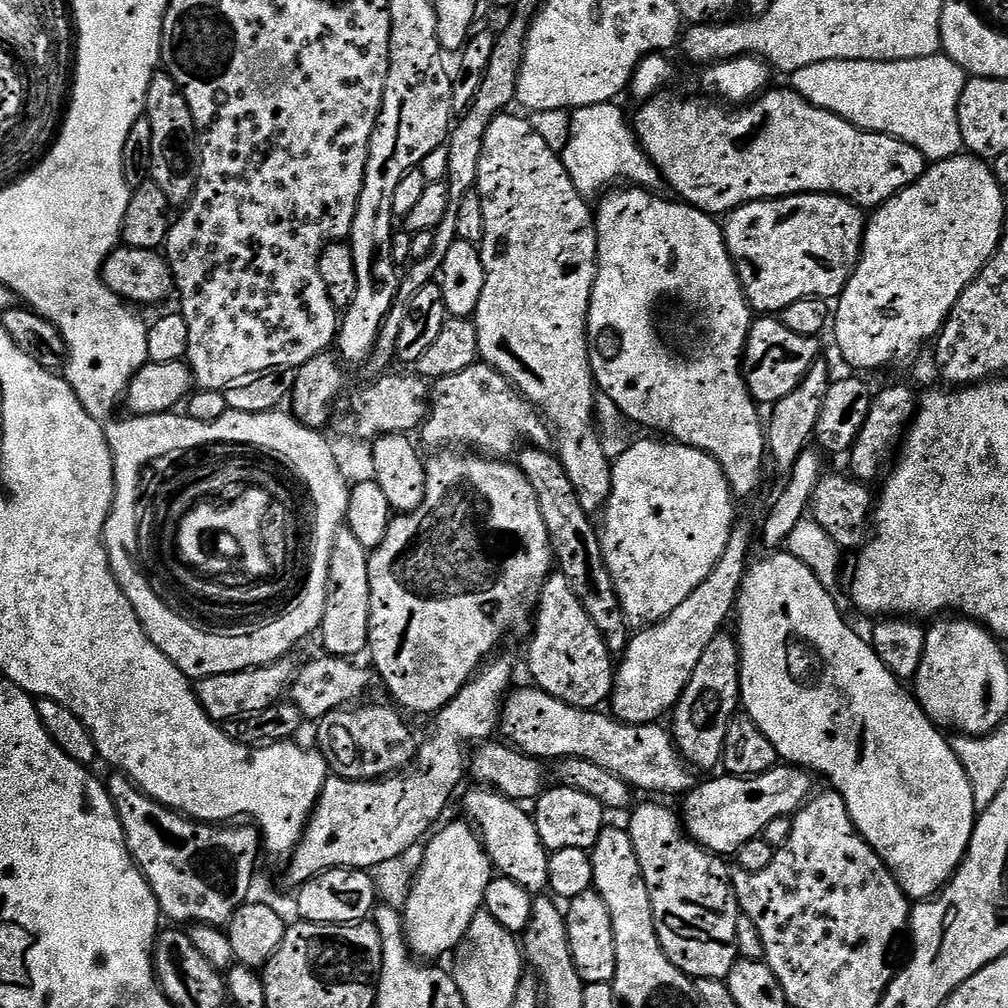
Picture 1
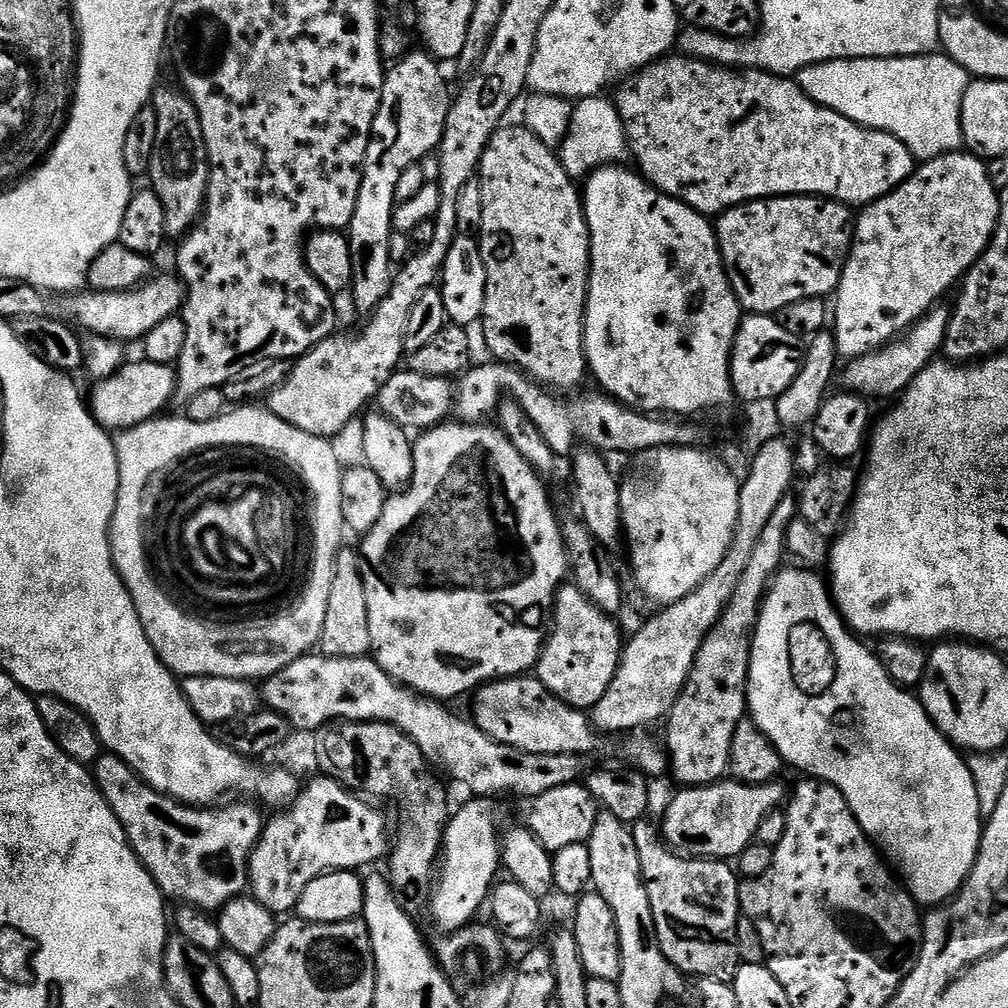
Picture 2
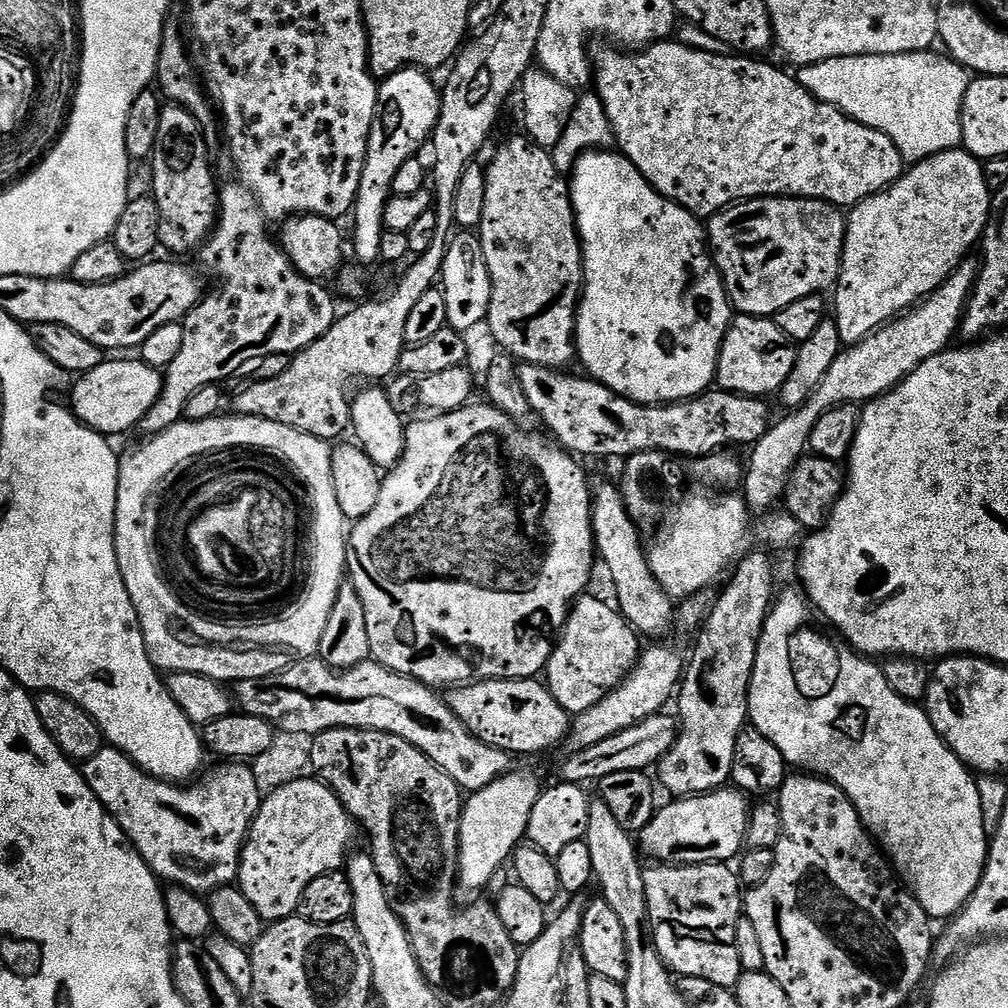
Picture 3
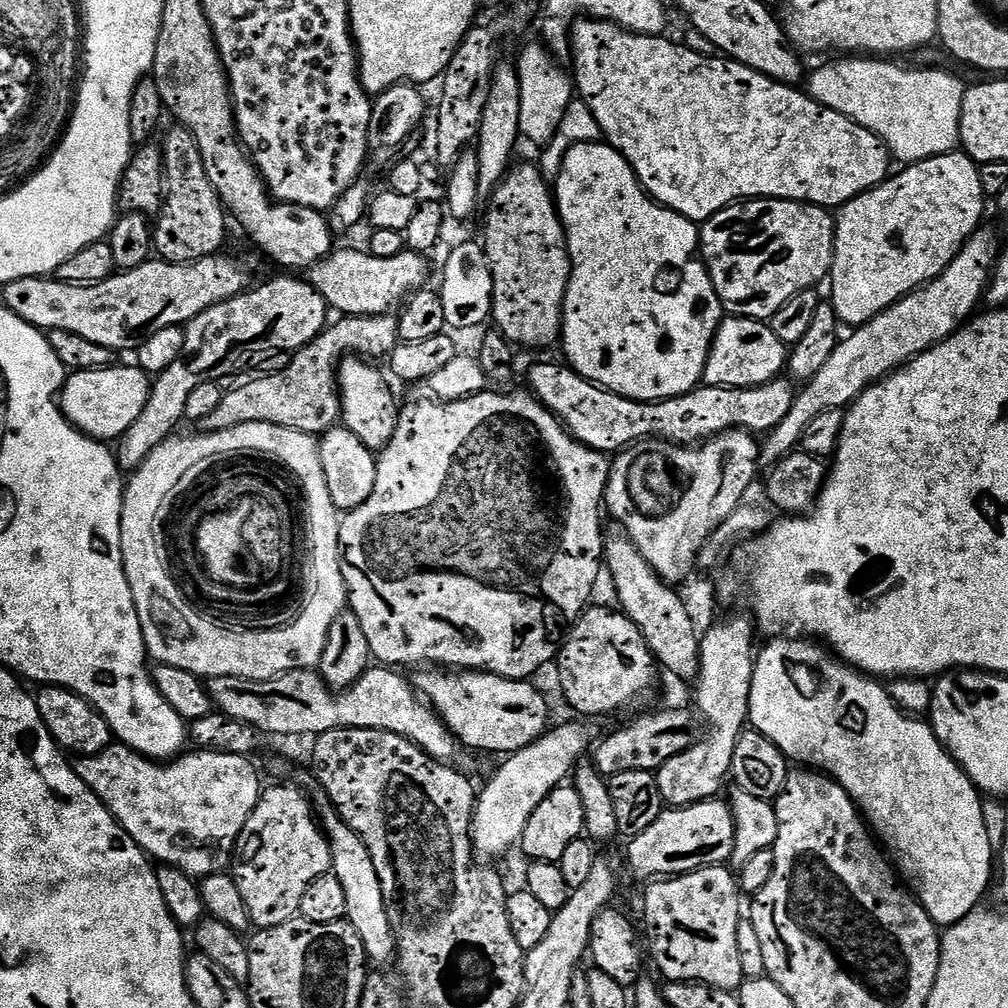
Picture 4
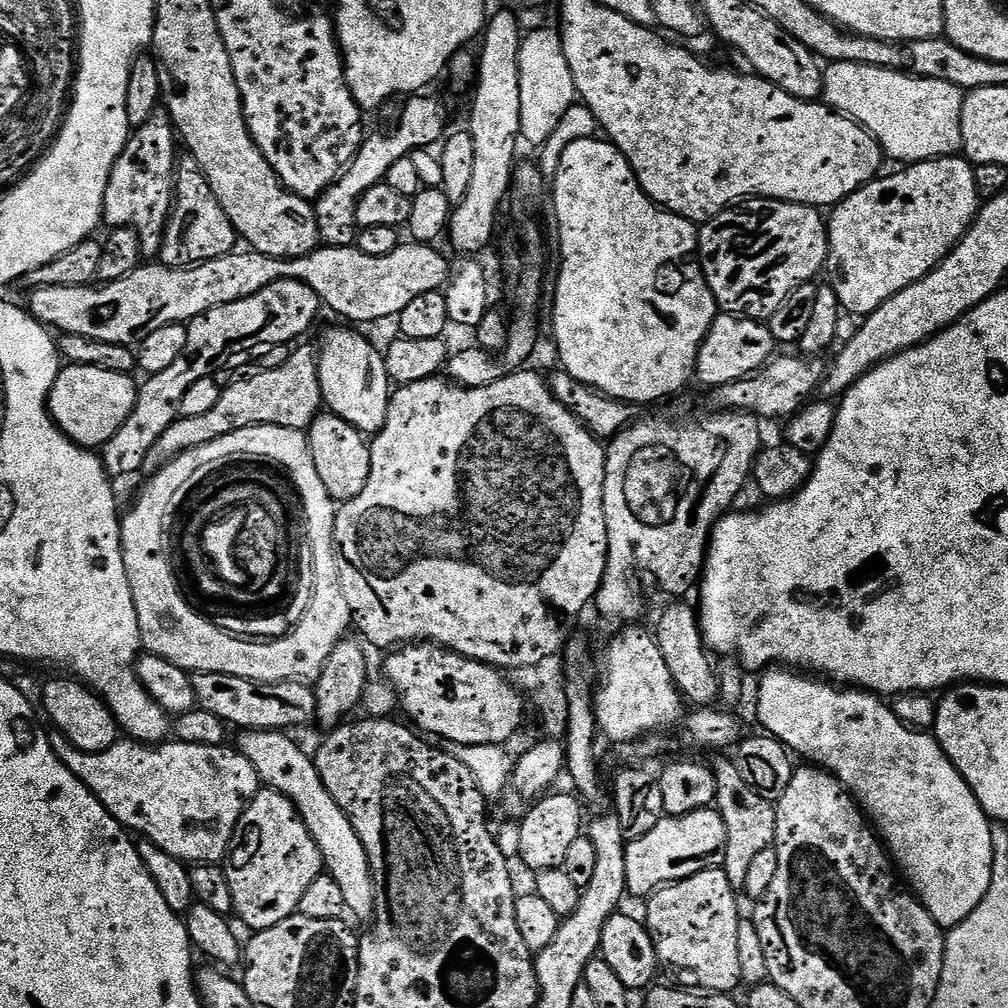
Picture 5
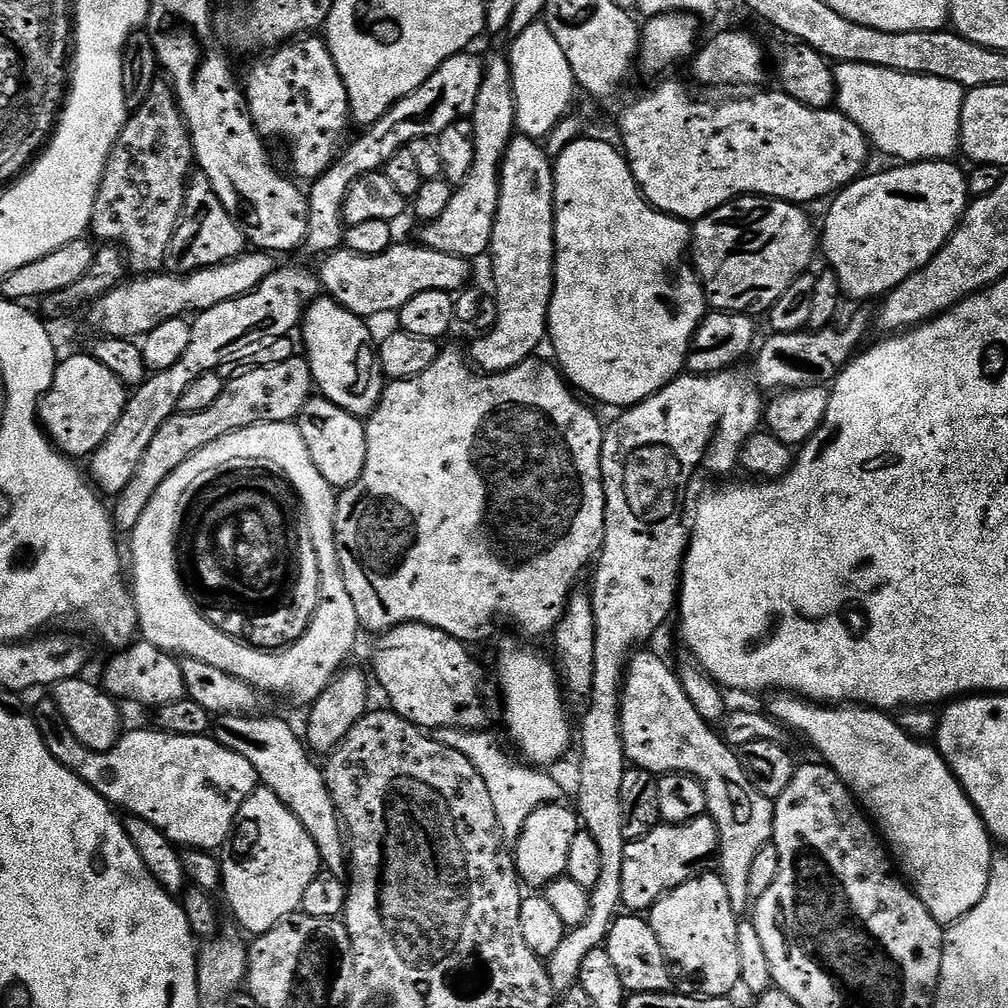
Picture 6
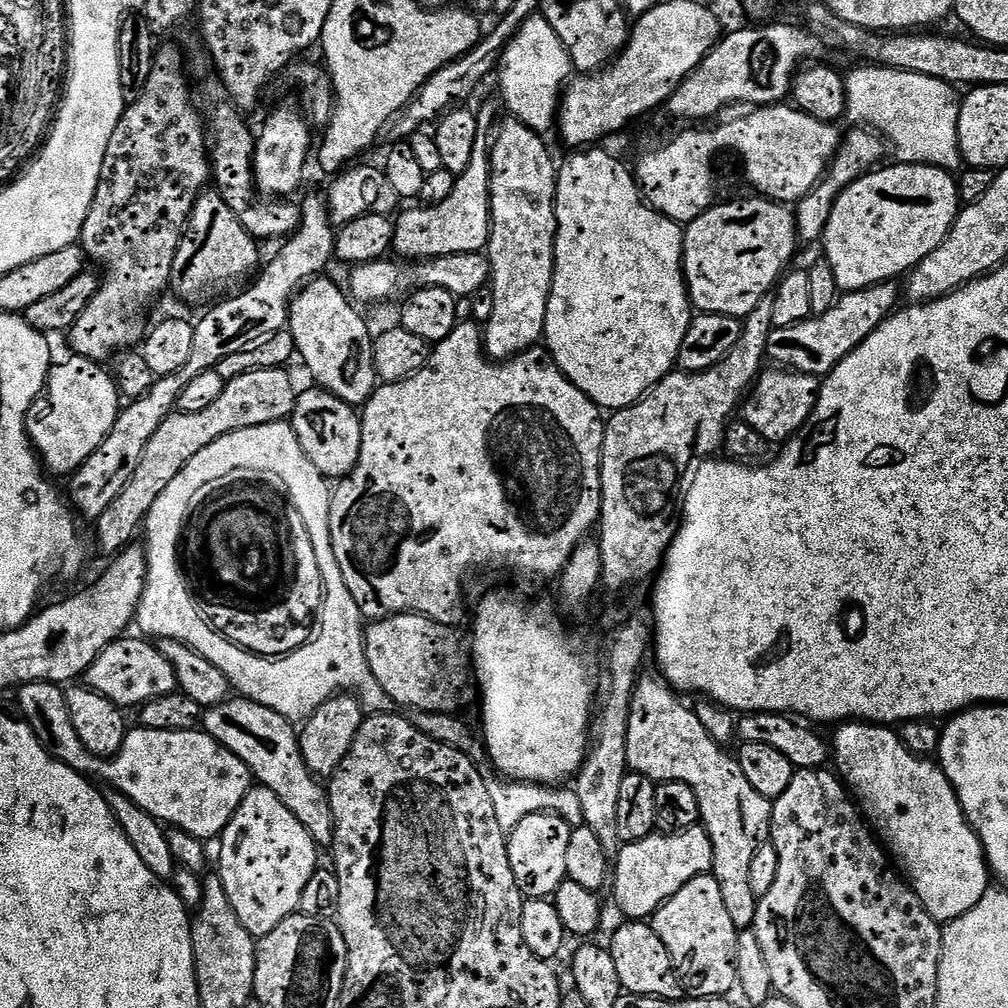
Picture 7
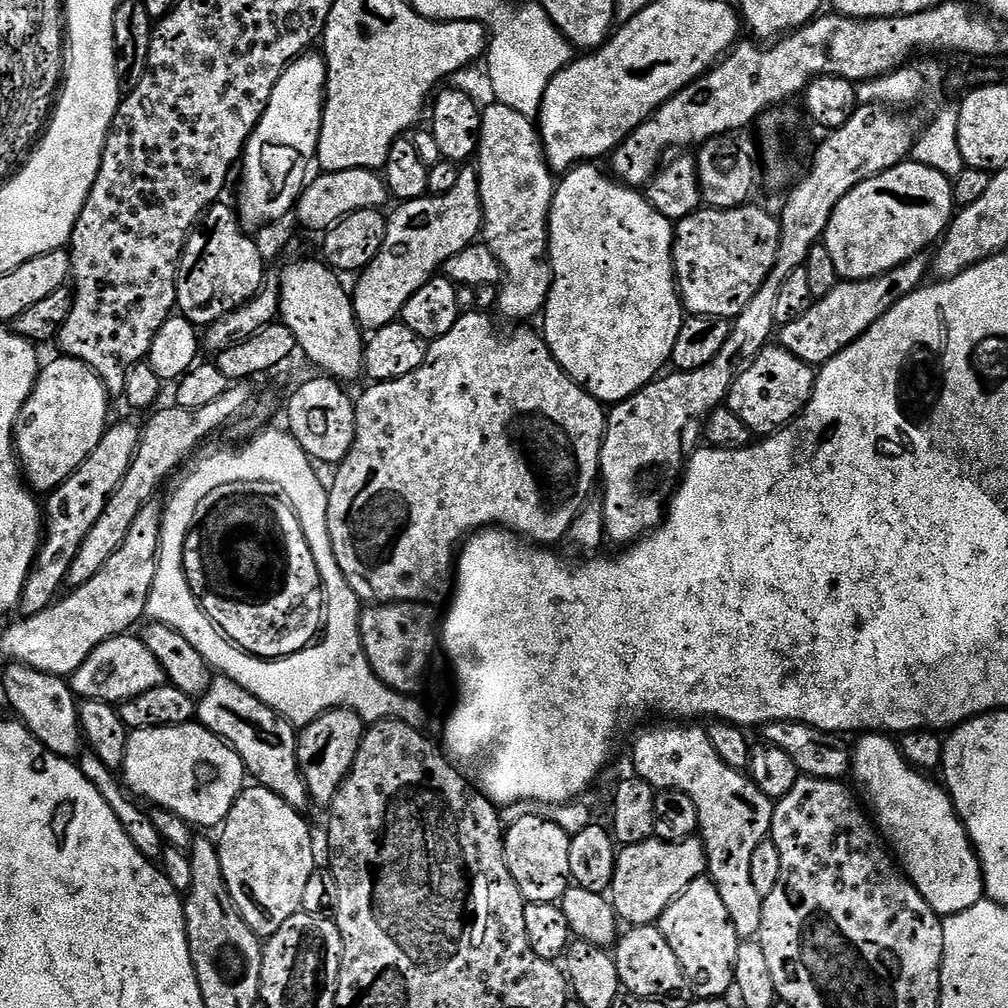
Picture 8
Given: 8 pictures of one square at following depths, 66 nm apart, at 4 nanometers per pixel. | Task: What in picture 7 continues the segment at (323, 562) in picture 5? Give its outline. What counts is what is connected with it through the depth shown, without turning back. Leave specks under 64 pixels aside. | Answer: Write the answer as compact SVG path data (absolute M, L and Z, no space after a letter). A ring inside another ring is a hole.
M279 420L270 422L266 426L250 426L246 430L234 430L230 434L222 434L222 438L210 442L210 446L205 446L199 454L194 454L194 458L190 458L190 462L186 462L186 466L178 470L174 482L170 482L170 486L162 490L158 502L150 506L148 519L144 522L143 531L146 536L148 532L148 544L146 543L148 573L135 619L138 628L140 624L141 630L145 632L141 633L148 638L177 640L190 646L202 658L206 658L206 662L214 662L214 666L218 666L222 674L226 674L229 685L235 691L236 688L240 691L237 693L241 697L252 700L255 704L272 708L293 722L307 720L318 710L318 706L325 704L337 693L358 694L360 707L365 713L391 713L394 708L392 700L386 694L386 690L378 686L378 678L372 677L370 662L366 662L364 649L366 621L358 610L358 602L354 602L354 594L350 594L346 586L346 578L342 578L342 566L338 566L338 558L334 558L334 542L330 534L331 501L332 488L328 477L320 473L318 466L314 466L314 462L310 462L306 450L302 450L294 434L291 423ZM235 472L269 472L270 475L277 476L284 483L283 491L286 493L287 503L298 517L298 524L299 520L301 524L295 529L298 550L294 550L294 554L286 557L287 563L293 566L290 569L290 582L282 582L282 586L277 586L276 594L272 598L252 596L246 610L242 610L240 606L240 593L238 598L234 598L234 596L216 592L212 594L210 600L197 605L189 581L182 571L182 547L180 548L180 535L184 532L184 523L188 520L188 511L191 510L196 495L203 488L208 488L211 484L234 475ZM303 560L305 564L300 564ZM319 612L320 633L309 644L304 644L312 636L312 623L315 622ZM202 613L221 633L215 632L204 621ZM264 656L284 657L281 660L267 660Z

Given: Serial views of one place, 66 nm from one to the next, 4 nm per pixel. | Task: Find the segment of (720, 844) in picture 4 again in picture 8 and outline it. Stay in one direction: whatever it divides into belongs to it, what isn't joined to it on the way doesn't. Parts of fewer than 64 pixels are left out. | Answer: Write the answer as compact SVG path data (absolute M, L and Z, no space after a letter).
M653 838L641 844L625 844L619 849L616 869L610 889L612 908L625 925L655 925L660 915L690 886L690 882L708 871L708 859L704 853L704 844L698 838L679 840L671 844L659 838Z

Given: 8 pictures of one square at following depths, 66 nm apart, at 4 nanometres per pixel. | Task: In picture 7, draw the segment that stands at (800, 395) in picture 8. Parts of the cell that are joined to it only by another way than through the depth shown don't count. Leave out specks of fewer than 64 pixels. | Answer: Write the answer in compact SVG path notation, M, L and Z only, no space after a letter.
M779 366L765 367L743 401L743 423L758 430L758 434L762 434L762 438L766 438L769 445L783 445L802 431L804 425L812 419L812 411L820 397L820 385L821 381L815 376L789 372L787 368Z

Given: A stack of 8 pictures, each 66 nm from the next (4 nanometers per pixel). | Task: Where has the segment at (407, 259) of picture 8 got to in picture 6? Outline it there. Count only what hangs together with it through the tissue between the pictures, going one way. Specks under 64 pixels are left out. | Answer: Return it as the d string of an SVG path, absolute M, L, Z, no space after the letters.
M496 56L485 63L482 90L478 90L478 102L474 102L474 114L470 119L474 126L474 166L470 166L468 177L453 191L450 206L446 206L442 218L425 223L418 237L425 248L465 258L480 256L483 252L485 255L492 247L494 218L500 198L500 163L517 131L512 65L505 57L503 60Z

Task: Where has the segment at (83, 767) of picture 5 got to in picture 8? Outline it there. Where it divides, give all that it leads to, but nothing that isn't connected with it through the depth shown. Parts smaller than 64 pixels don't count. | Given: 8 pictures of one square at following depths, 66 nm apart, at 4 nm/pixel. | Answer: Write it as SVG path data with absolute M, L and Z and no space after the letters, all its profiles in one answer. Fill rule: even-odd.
M13 663L11 667L4 692L13 710L17 712L13 713L20 723L25 724L42 742L42 746L49 748L54 755L75 757L81 751L80 744L82 748L82 733L78 697L72 691L71 683L63 676L40 672L37 668L29 668L27 664ZM199 722L176 724L173 728L141 726L137 732L135 729L128 738L128 755L122 769L123 783L133 797L141 796L142 799L157 804L157 809L173 812L197 829L223 825L234 802L246 787L244 776L246 777L246 765L236 749Z

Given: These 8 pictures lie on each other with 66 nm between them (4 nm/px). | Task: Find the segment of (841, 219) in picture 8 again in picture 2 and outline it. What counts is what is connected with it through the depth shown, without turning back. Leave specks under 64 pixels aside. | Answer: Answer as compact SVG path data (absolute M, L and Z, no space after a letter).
M957 150L923 161L909 180L861 212L855 217L852 248L834 293L836 350L844 358L864 356L897 339L963 281L992 240L1000 217L1000 197L988 177L987 163L967 150Z

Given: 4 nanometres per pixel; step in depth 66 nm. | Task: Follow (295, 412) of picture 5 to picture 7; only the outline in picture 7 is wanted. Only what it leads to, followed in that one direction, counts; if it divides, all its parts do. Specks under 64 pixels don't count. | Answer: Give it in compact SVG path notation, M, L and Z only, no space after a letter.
M287 367L267 368L266 370L250 370L238 378L227 381L222 395L211 406L197 412L177 412L173 410L169 416L154 430L154 438L146 446L142 454L142 462L138 462L138 470L134 470L134 478L126 482L122 494L102 510L102 514L94 522L96 528L96 544L104 552L116 554L125 546L131 545L136 535L141 535L144 522L148 519L150 506L158 502L158 497L170 482L174 482L178 470L199 454L210 442L222 438L222 434L230 434L234 430L246 430L250 426L266 426L270 422L287 421L296 405L298 387L292 381Z

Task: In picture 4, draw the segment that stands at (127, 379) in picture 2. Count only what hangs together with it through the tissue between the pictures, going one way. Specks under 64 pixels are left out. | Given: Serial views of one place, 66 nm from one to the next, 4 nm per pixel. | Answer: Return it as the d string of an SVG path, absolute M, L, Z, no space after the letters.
M86 368L82 372L72 372L64 381L58 393L60 411L75 428L101 442L116 442L142 414L148 401L150 376L143 368Z

